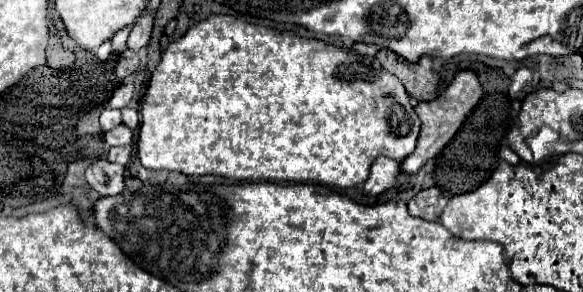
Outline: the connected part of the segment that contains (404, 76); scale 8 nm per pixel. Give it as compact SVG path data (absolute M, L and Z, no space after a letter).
M383 48L377 52L377 60L387 72L395 74L403 82L409 96L413 96L417 100L435 100L437 98L439 74L433 72L429 56L423 56L417 64L411 64L411 62L403 60L399 54L391 52L389 48Z

